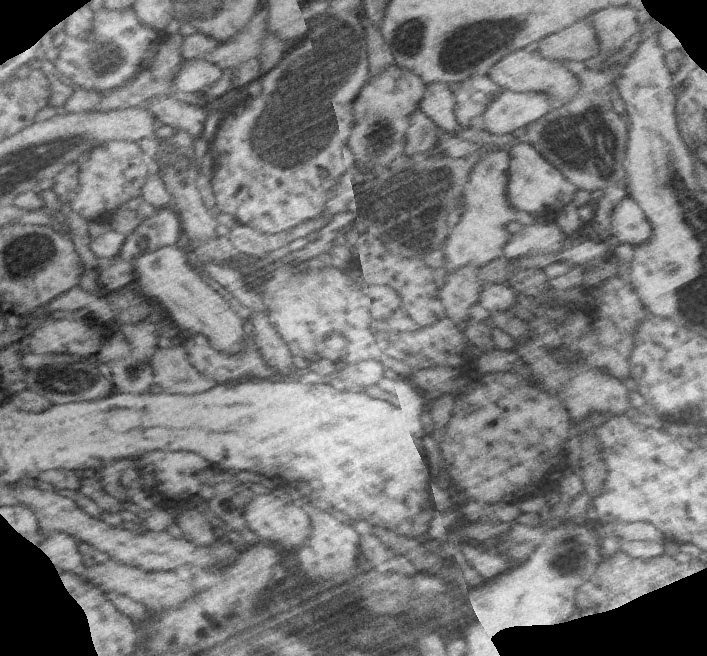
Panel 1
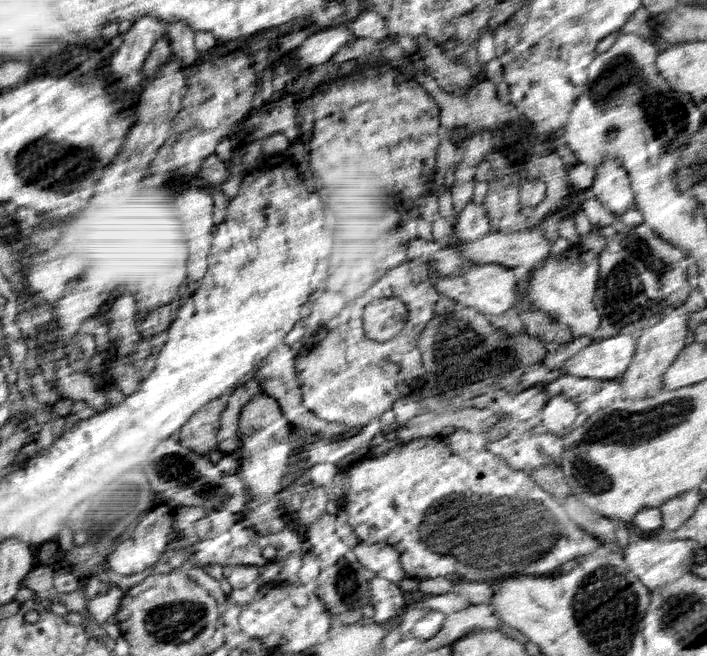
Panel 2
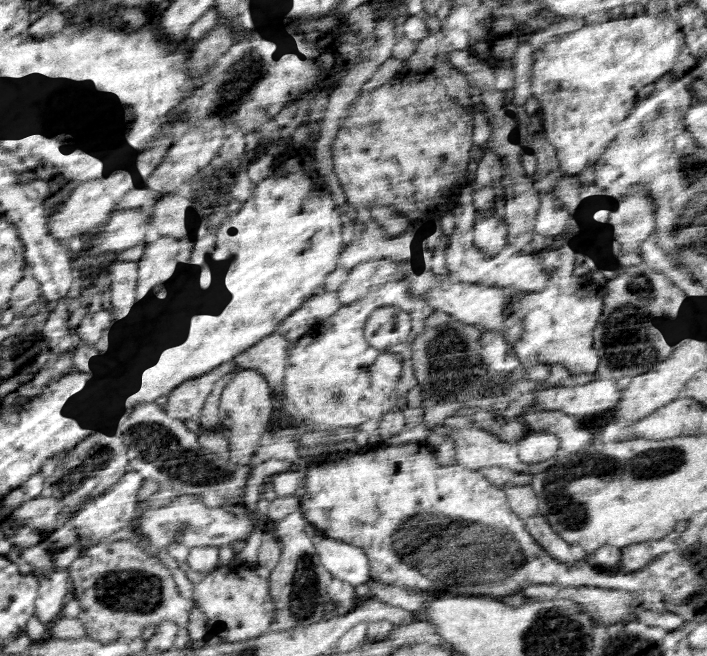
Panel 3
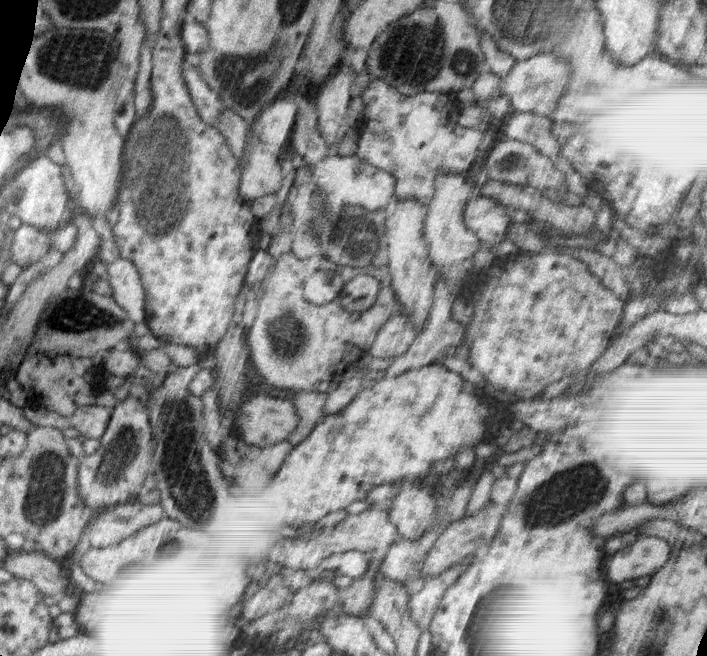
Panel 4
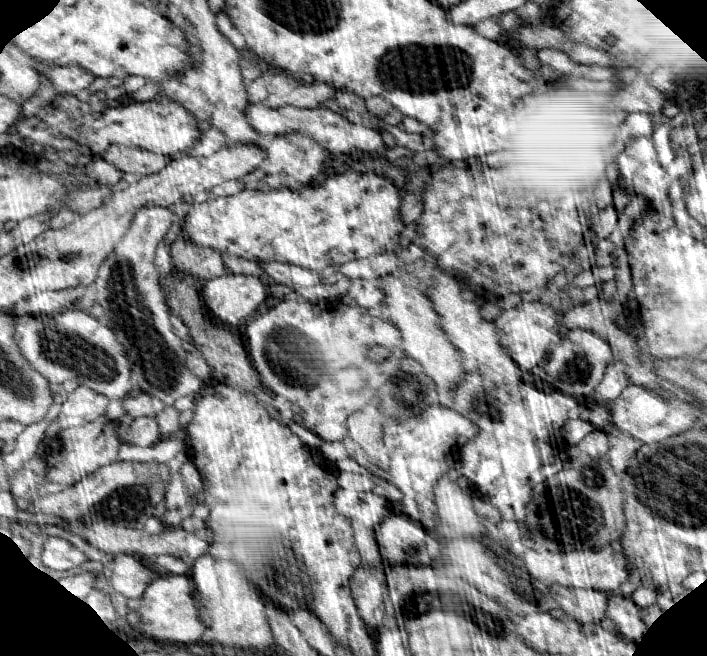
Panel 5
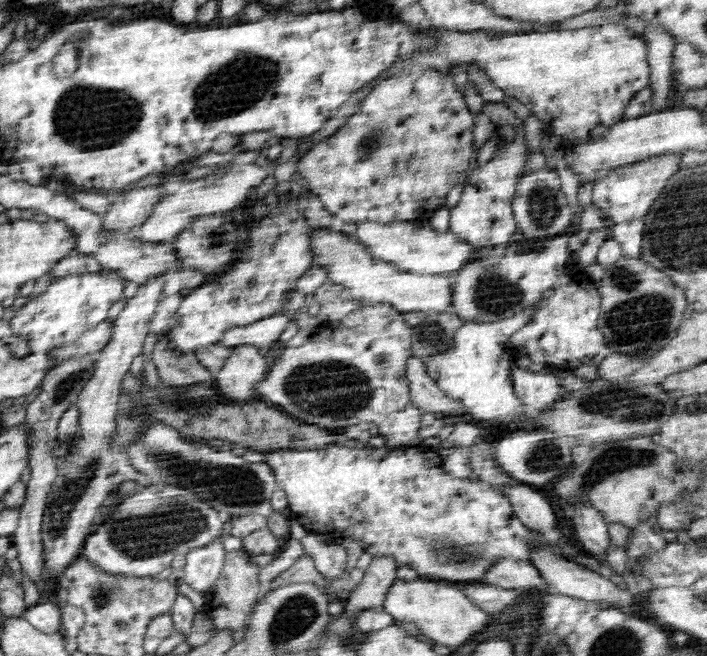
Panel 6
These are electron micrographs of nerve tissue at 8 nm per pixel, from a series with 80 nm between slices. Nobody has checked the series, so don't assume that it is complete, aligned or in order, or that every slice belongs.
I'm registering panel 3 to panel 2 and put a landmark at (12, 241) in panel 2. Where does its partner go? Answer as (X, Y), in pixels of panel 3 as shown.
(30, 187)

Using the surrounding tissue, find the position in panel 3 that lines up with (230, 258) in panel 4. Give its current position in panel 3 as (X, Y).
(393, 464)

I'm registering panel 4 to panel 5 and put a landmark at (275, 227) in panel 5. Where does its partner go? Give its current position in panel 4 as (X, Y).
(349, 456)

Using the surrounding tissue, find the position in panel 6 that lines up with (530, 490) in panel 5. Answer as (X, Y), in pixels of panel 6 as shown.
(593, 331)

